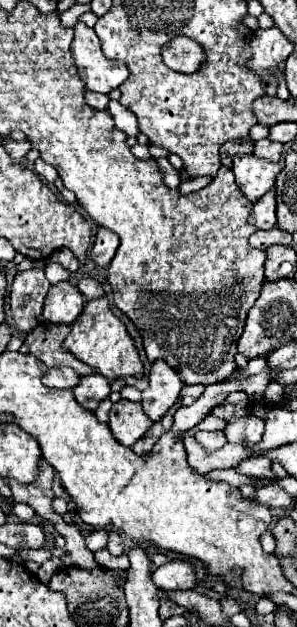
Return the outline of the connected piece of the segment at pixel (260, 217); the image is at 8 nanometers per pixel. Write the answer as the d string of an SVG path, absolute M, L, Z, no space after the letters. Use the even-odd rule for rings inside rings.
M274 189L266 193L258 203L254 203L252 213L248 217L250 225L258 229L274 229L276 227L276 193Z

